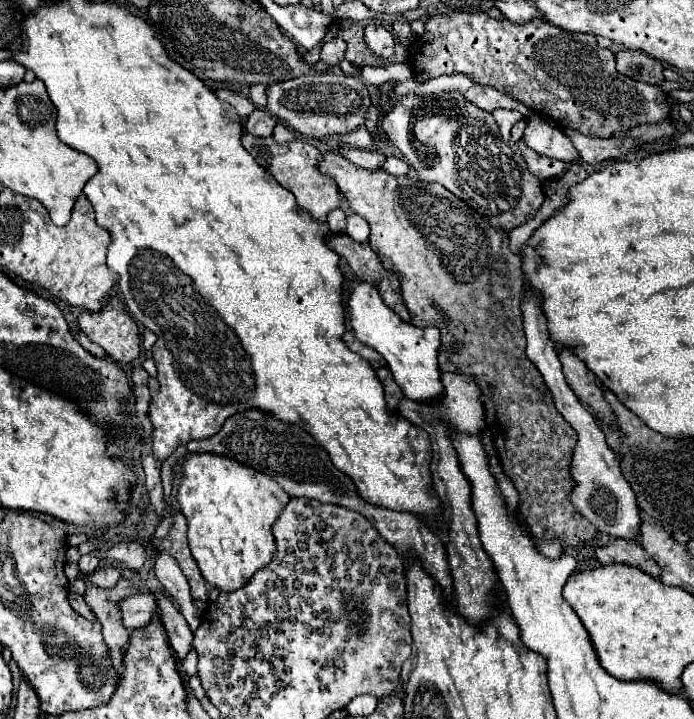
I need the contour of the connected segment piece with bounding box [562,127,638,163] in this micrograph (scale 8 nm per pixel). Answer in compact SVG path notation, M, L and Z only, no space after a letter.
M568 127L562 131L564 131L564 135L568 135L568 139L578 149L580 157L586 163L602 163L606 159L624 157L638 147L638 145L632 145L632 141L624 141L624 139L616 139L616 137L608 137L608 139L586 137L586 135L582 135L574 129L568 129Z

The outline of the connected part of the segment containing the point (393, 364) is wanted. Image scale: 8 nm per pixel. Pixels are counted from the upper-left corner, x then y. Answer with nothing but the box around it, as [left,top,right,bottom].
[348,281,442,401]

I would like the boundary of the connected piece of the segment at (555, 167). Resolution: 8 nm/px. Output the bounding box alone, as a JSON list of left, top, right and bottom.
[520,147,566,181]

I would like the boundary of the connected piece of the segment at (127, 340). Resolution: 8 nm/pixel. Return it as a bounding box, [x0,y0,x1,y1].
[78,297,142,363]

